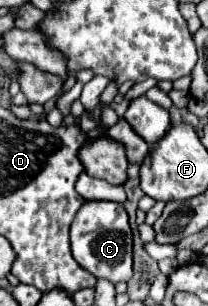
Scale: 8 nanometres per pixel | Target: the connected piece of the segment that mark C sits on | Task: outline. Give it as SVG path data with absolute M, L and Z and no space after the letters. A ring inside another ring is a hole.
M87 201L71 223L71 251L73 259L95 279L107 279L113 285L121 281L129 283L129 279L133 277L133 235L125 207L113 201Z

